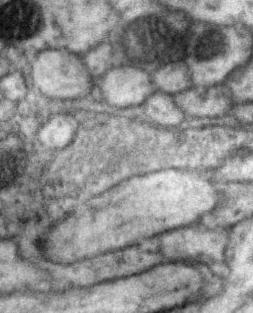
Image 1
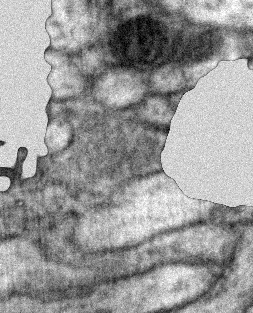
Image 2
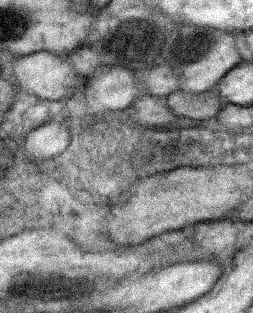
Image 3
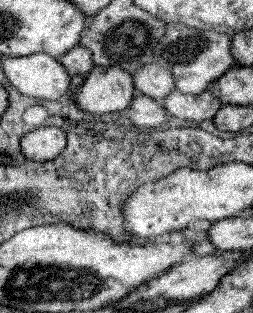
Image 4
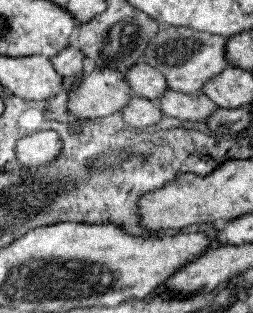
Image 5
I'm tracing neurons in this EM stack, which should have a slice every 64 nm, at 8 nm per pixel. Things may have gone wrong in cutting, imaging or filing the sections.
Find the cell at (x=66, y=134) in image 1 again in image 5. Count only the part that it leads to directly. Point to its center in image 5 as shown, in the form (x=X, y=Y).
(x=42, y=147)

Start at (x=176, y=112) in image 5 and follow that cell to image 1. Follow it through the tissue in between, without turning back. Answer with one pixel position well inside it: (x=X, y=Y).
(x=212, y=100)

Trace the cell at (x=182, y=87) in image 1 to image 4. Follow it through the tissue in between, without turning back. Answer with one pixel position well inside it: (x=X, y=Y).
(x=152, y=81)

